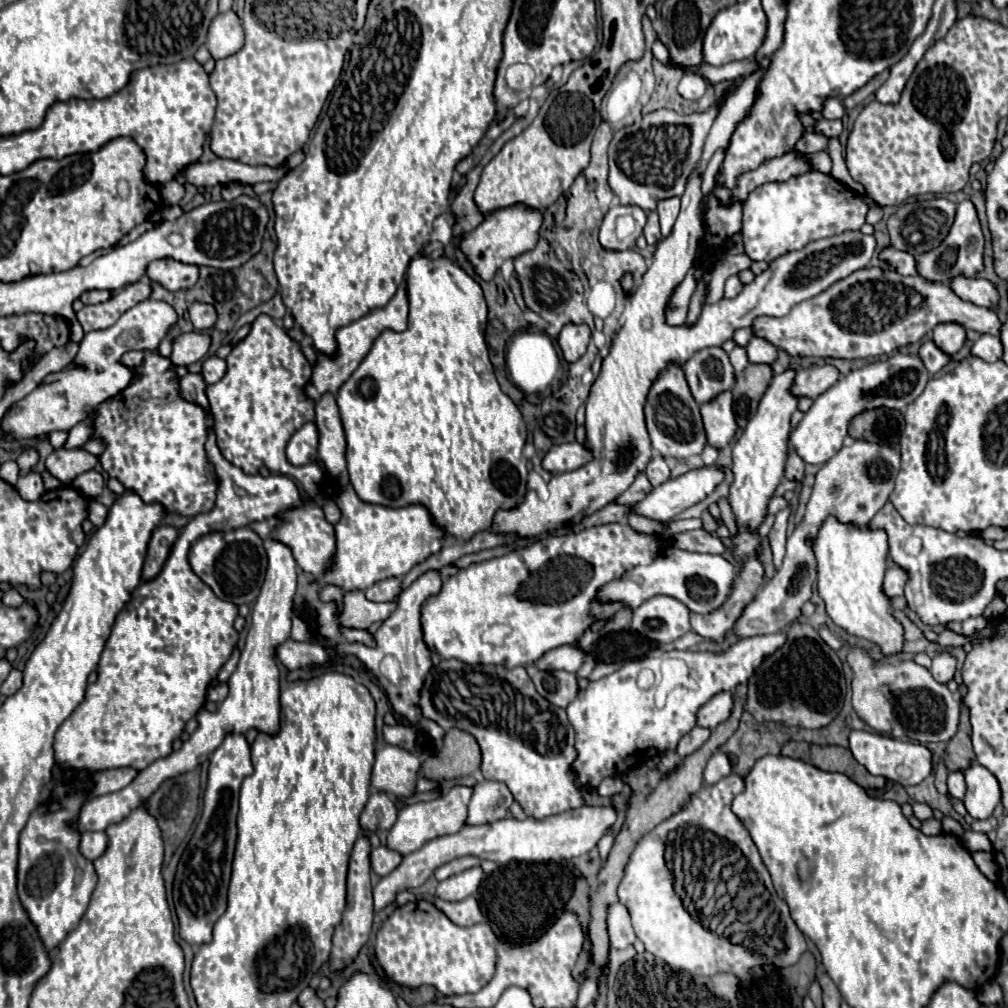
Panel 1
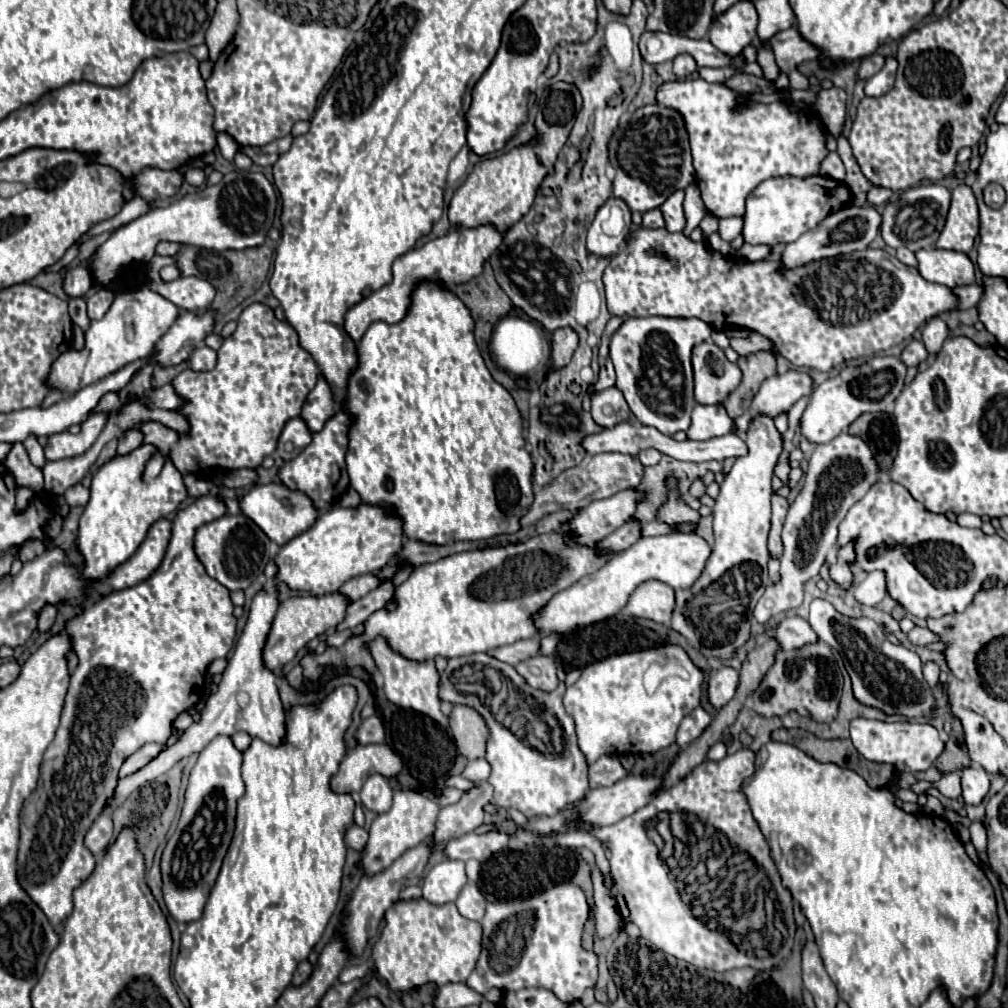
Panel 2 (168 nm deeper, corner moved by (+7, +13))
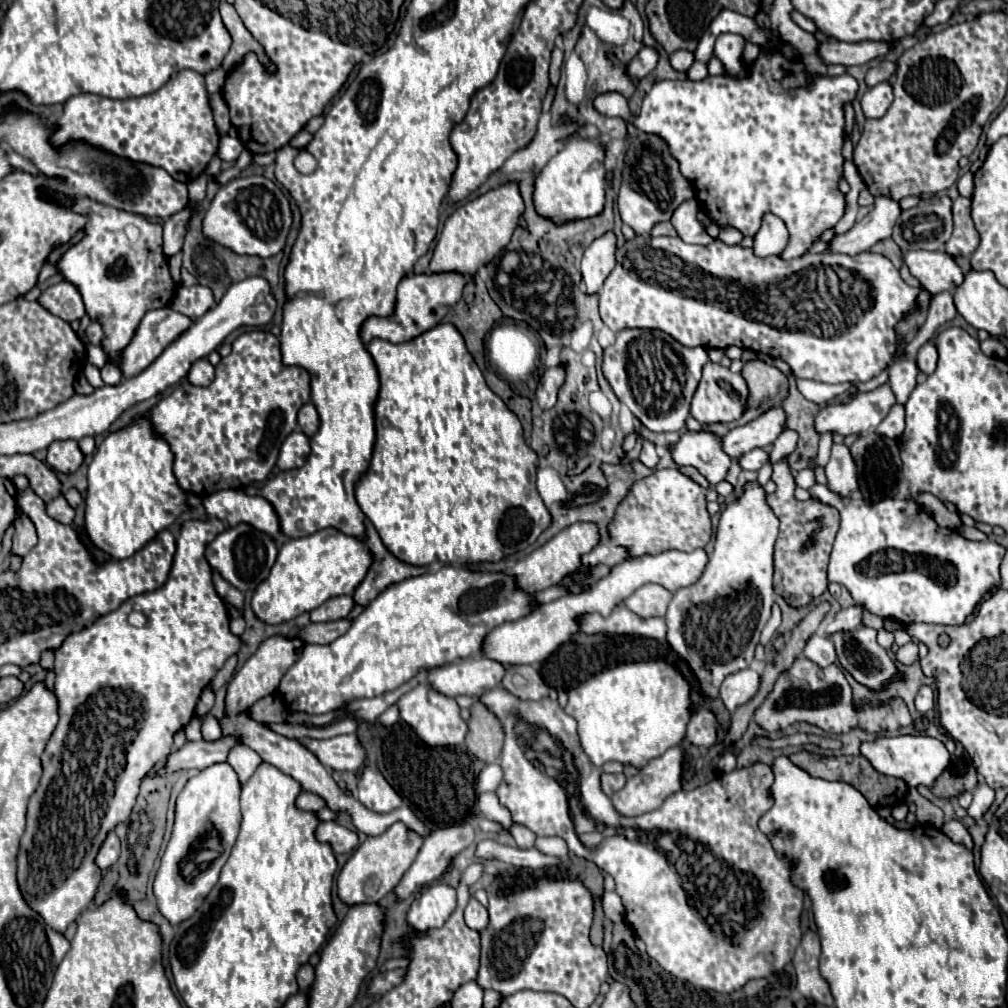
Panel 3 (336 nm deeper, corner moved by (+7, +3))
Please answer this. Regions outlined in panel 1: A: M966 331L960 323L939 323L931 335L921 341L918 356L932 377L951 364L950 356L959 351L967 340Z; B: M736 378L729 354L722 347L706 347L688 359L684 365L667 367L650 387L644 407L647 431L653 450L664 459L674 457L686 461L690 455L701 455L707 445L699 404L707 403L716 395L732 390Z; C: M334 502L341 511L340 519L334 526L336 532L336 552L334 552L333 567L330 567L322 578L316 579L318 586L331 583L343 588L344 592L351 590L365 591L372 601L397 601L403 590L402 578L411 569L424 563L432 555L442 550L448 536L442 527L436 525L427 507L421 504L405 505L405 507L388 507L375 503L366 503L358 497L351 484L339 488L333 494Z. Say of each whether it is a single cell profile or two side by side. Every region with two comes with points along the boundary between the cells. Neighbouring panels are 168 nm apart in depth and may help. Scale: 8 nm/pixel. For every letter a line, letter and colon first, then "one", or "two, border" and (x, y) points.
A: two, border (930, 336), (940, 349), (950, 355)
B: two, border (681, 365), (688, 389), (692, 397), (699, 403)
C: two, border (401, 578), (395, 576), (383, 578), (374, 582), (365, 591)

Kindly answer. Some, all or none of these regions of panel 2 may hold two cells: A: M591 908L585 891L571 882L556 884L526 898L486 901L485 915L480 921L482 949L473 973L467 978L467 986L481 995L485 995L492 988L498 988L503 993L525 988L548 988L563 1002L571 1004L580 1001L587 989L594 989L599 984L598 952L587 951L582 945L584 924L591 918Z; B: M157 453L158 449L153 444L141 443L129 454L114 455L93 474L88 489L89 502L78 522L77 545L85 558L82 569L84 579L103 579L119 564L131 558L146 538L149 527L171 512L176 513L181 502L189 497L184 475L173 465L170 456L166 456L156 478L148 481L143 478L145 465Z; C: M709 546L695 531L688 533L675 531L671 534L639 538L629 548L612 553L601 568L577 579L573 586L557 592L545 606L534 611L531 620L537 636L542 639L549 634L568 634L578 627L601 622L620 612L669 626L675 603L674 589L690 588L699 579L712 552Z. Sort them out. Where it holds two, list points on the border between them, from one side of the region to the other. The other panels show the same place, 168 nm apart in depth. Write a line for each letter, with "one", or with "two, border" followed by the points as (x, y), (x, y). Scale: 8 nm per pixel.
A: one
B: one
C: two, border (674, 588), (658, 579), (646, 579), (628, 596), (623, 606), (623, 611)

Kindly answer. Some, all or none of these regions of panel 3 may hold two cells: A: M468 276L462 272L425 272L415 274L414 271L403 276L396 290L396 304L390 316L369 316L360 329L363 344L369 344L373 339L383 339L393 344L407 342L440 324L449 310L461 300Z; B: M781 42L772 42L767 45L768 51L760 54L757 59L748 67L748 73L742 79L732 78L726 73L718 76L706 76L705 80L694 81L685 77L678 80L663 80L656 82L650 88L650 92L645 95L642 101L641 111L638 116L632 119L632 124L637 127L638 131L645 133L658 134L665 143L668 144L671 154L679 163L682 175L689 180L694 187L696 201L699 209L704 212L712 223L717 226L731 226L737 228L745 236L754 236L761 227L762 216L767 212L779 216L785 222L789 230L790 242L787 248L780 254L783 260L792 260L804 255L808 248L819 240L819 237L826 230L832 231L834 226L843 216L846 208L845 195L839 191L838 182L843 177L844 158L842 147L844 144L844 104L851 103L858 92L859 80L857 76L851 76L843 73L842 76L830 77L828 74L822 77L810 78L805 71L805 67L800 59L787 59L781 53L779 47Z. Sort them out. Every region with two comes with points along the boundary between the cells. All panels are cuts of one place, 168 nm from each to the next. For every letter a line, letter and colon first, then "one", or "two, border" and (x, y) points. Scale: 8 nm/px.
A: one
B: one

